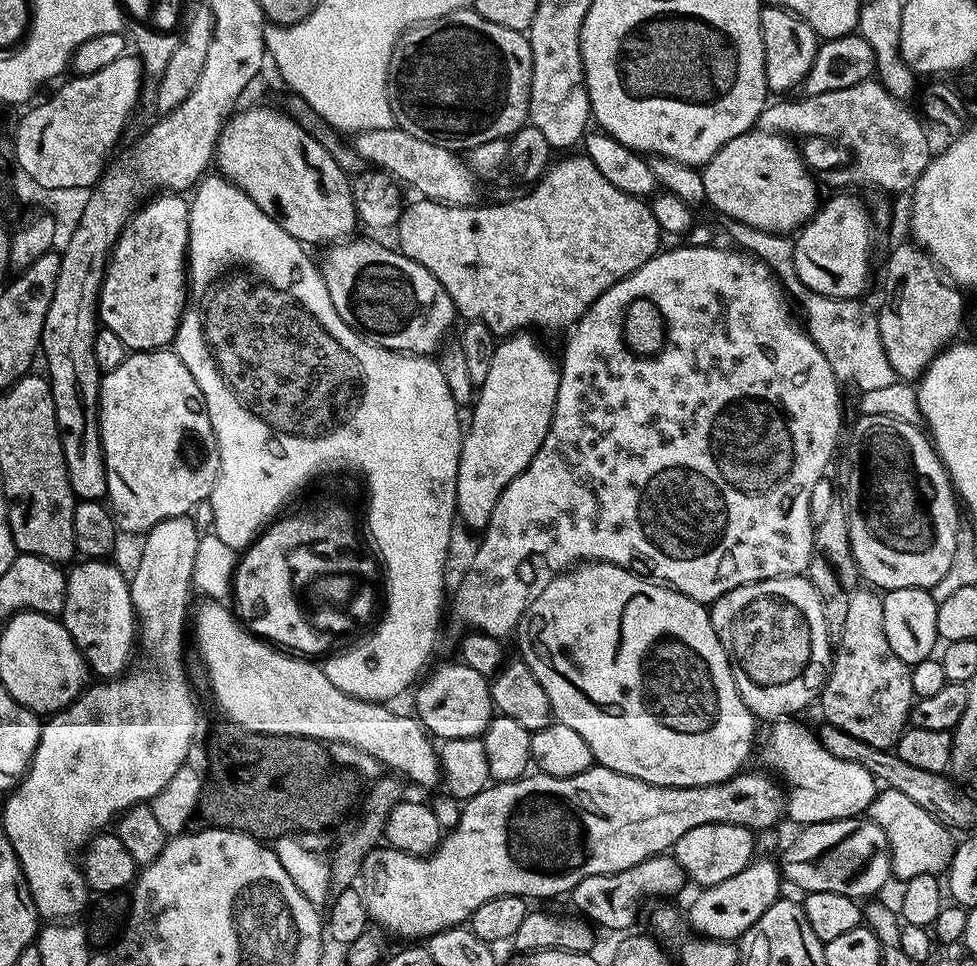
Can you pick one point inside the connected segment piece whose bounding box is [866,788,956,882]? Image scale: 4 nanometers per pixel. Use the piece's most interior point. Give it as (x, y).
(919, 843)

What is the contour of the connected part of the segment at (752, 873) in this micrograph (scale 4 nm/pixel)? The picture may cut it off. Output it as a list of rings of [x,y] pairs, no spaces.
[[[753,859],[734,878],[726,878],[726,882],[718,882],[714,886],[703,889],[700,897],[686,908],[686,920],[693,933],[708,937],[709,940],[739,941],[775,900],[781,899],[780,884],[782,872],[777,861]]]

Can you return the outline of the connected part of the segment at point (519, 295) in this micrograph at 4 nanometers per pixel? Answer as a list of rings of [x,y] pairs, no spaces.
[[[568,154],[565,155],[568,156],[565,160],[558,161],[559,159],[557,159],[555,162],[549,163],[543,176],[535,181],[533,188],[536,189],[533,192],[528,192],[525,196],[518,197],[517,200],[508,200],[505,204],[492,204],[489,208],[460,207],[456,204],[444,204],[436,200],[416,198],[413,204],[411,201],[405,207],[404,212],[400,215],[400,222],[394,229],[397,240],[395,243],[398,245],[399,251],[403,252],[406,258],[426,266],[426,270],[430,270],[430,274],[434,274],[434,278],[438,282],[442,282],[446,294],[450,294],[450,298],[454,302],[457,313],[465,321],[481,320],[486,326],[490,326],[490,330],[496,333],[497,337],[503,338],[521,330],[531,329],[531,324],[536,328],[571,329],[576,321],[583,318],[586,310],[606,289],[638,271],[651,256],[655,256],[662,248],[662,244],[660,244],[662,233],[651,207],[641,197],[626,194],[622,190],[618,190],[618,186],[610,186],[610,182],[606,178],[602,178],[598,166],[594,166],[594,162],[589,156],[572,155],[576,154]]]

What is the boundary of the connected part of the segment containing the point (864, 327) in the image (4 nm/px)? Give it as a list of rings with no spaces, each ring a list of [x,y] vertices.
[[[729,216],[720,220],[725,232],[737,249],[756,255],[771,269],[773,275],[781,283],[781,287],[795,302],[801,304],[806,322],[805,329],[812,341],[822,351],[823,357],[834,372],[837,383],[850,384],[861,393],[892,386],[898,382],[896,371],[886,358],[885,347],[882,346],[879,315],[860,304],[861,301],[834,299],[828,295],[811,291],[797,276],[794,266],[793,246],[795,239],[786,234],[760,231],[756,227],[738,222]]]

